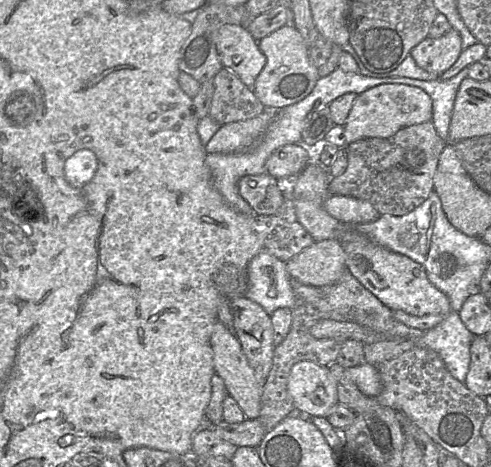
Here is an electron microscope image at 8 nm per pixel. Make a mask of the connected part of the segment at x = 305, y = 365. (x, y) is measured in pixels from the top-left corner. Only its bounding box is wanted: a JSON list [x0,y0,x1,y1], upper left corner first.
[288,360,339,417]

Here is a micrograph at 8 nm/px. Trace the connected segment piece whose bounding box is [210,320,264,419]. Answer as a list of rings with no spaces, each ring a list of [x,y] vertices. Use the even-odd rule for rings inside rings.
[[[219,320],[214,324],[210,339],[214,353],[214,368],[225,382],[227,391],[239,404],[247,419],[257,419],[261,409],[263,382],[259,381],[250,366],[242,346],[232,332]]]

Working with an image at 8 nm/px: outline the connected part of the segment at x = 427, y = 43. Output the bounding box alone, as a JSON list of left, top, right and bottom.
[409,28,462,75]

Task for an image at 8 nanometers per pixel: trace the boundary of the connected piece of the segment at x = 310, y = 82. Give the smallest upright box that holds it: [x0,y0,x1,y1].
[253,24,319,110]

